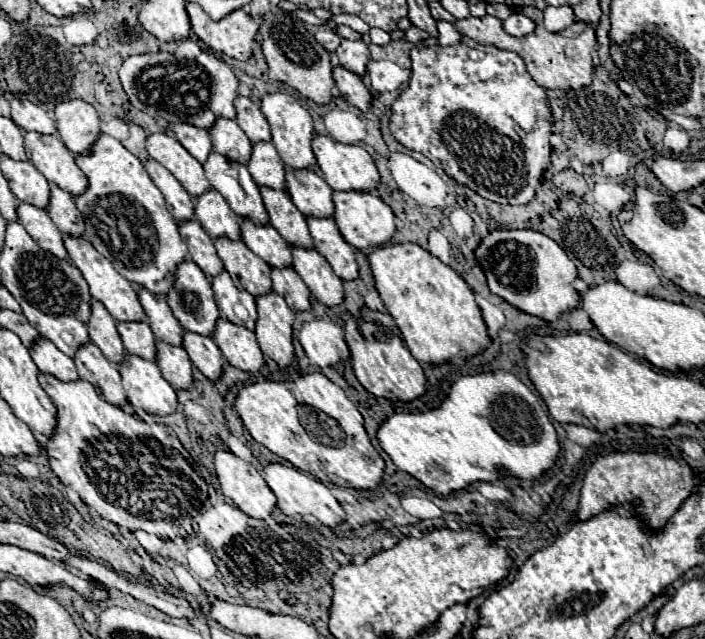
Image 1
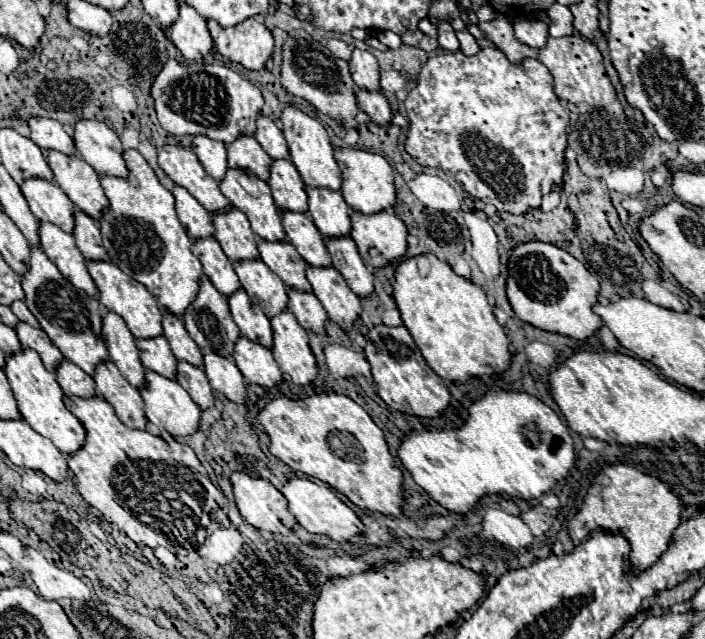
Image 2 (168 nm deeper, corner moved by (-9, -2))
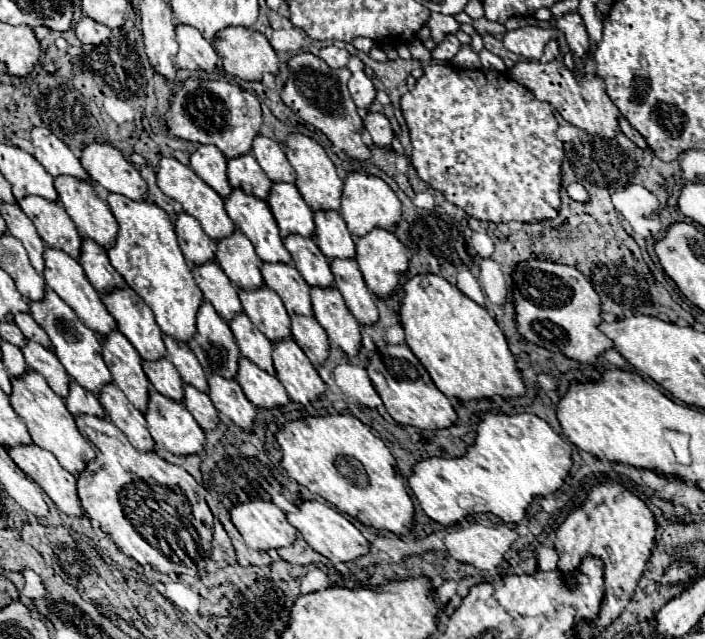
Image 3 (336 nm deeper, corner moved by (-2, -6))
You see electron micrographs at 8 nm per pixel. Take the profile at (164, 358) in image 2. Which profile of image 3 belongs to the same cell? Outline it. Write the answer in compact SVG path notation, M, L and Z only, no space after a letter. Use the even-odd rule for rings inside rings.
M167 358L143 360L141 366L157 392L161 392L163 396L173 398L177 402L183 400L183 380L181 380L179 372L175 370L175 366Z

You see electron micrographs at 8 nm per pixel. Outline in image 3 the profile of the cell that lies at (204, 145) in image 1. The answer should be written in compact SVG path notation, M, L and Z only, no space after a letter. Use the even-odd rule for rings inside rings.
M199 146L191 154L193 172L205 180L221 198L227 198L231 192L231 184L227 182L227 158L221 154L217 146Z

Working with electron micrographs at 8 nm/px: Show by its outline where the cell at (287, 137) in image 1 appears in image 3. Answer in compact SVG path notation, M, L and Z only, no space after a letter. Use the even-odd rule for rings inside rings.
M291 132L285 142L285 154L289 164L297 172L295 186L299 188L303 200L313 208L313 210L339 210L339 200L343 192L343 180L337 176L337 170L333 162L329 160L325 148L317 144L313 138L301 134L301 132Z

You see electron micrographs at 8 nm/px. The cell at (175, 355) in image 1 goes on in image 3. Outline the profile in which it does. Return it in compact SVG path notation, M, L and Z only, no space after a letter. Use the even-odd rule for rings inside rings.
M185 384L183 404L187 406L187 410L193 414L193 418L199 422L199 426L203 430L213 430L217 426L217 422L219 422L217 410L215 410L211 398L205 392L197 390L195 386Z

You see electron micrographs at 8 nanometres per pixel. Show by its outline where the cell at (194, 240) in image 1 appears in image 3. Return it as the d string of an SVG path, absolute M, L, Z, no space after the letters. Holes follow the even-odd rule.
M203 262L193 266L193 276L203 292L203 298L211 302L225 320L231 320L243 310L237 288L231 284L231 280L217 262Z

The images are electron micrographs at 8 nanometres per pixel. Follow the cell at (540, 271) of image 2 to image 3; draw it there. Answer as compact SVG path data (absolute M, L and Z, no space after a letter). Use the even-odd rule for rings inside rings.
M551 260L519 262L513 272L513 304L515 304L515 322L519 334L537 346L543 346L551 352L561 352L583 364L593 364L601 352L613 348L613 342L597 328L597 324L601 322L599 294L593 290L589 280L573 266L557 264Z

